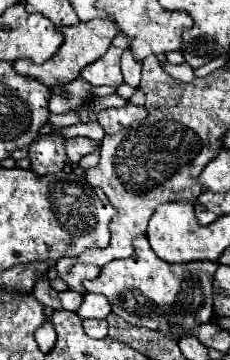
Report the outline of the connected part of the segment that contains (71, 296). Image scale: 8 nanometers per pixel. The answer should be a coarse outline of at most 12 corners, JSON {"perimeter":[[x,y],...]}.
{"perimeter":[[67,289],[59,293],[63,309],[77,311],[83,293]]}

